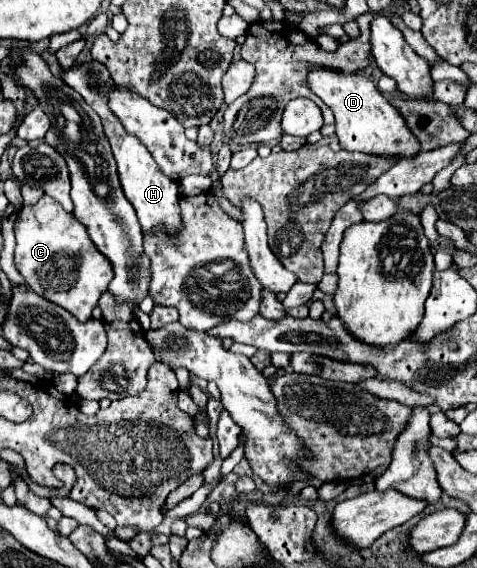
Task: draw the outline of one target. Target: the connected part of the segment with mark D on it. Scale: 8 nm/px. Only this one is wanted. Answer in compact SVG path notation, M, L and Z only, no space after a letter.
M308 67L308 87L332 109L336 117L336 137L346 151L360 151L372 155L394 155L394 157L414 157L420 151L420 143L406 127L404 119L380 95L376 85L358 73L338 73L330 67Z

